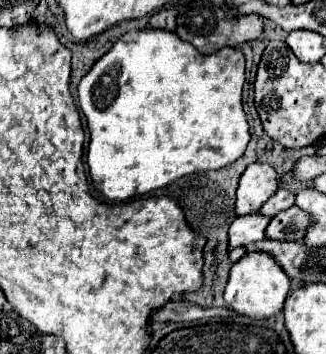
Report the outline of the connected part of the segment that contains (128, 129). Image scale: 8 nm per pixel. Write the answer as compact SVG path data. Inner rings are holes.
M155 29L125 33L79 83L79 105L91 133L89 173L95 189L109 201L127 201L165 187L183 175L221 169L237 161L249 143L249 125L241 103L243 83L245 57L241 49L223 47L223 51L213 55L201 55L187 41L165 29L159 29L159 35L155 35Z

